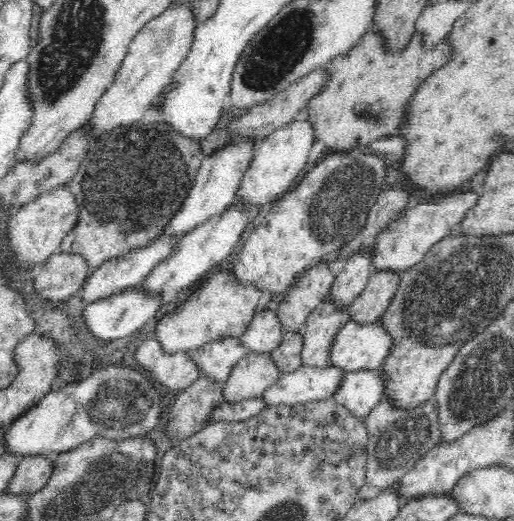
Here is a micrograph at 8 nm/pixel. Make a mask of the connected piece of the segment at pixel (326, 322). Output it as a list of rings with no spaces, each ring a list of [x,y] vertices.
[[[327,300],[307,315],[302,328],[302,347],[300,348],[300,364],[309,368],[327,368],[330,366],[328,350],[332,338],[342,324],[349,319],[349,312],[335,310]]]

